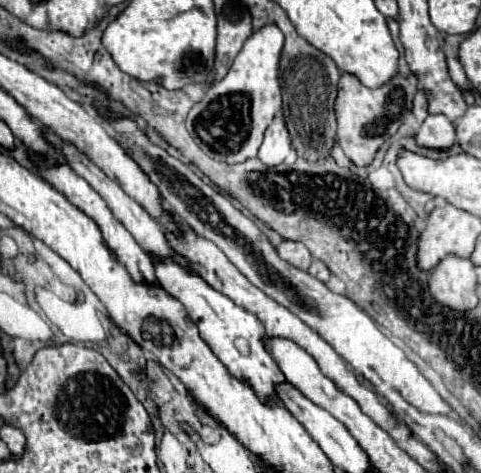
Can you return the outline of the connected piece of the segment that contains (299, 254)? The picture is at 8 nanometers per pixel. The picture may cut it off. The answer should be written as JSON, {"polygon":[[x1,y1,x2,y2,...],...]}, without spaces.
{"polygon":[[283,240,279,246,277,246,277,254,289,262,291,266,299,268,299,270,307,270,309,264,311,264,311,254,309,250,301,244,301,242,289,242,289,240]]}

